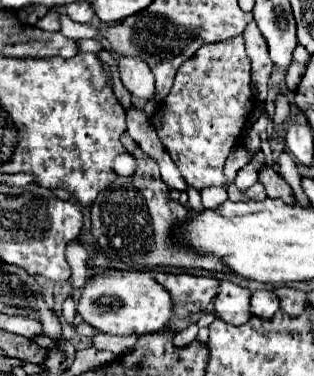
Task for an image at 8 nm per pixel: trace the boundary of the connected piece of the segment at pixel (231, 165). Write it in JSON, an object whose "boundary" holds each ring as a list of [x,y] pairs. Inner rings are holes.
{"boundary":[[[235,146],[235,148],[231,150],[227,162],[225,162],[225,186],[223,186],[223,188],[227,188],[229,184],[233,184],[235,174],[237,174],[247,162],[249,162],[247,150],[245,150],[243,146]]]}

